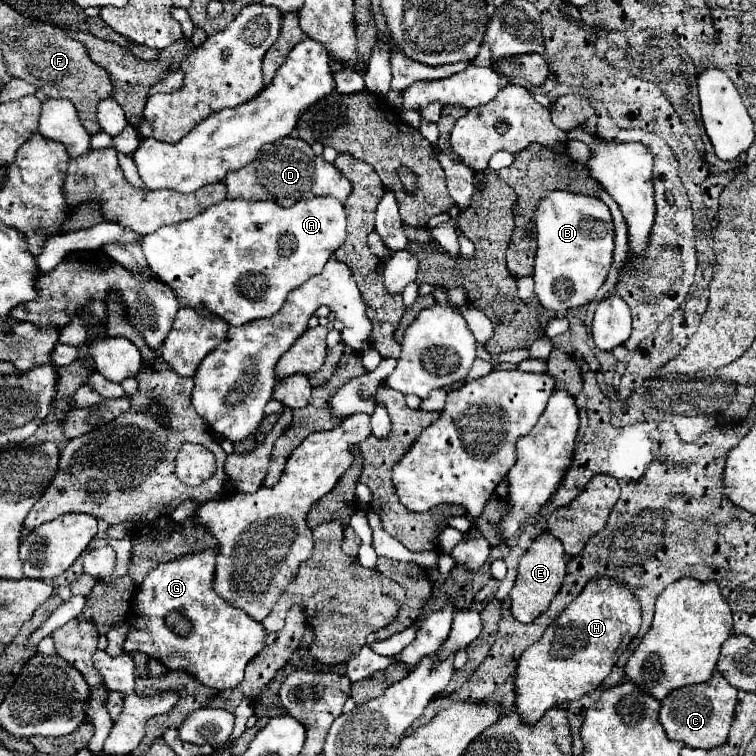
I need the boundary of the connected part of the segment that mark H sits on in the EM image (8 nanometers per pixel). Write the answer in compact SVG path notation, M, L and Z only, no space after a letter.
M610 578L590 580L578 598L558 616L554 624L546 628L542 638L524 650L516 670L516 712L520 712L526 724L536 724L546 710L564 702L578 700L580 696L596 690L604 678L612 672L620 654L628 648L642 624L642 610L638 598L624 584Z

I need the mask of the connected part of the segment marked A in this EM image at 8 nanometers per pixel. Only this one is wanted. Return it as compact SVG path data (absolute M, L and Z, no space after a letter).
M332 196L300 200L290 208L282 208L272 202L224 200L206 208L206 212L192 220L164 226L154 234L144 236L142 250L152 272L172 288L180 306L192 310L208 308L230 326L242 326L258 318L274 316L286 302L290 290L322 272L328 258L344 244L344 238L346 212L340 200Z

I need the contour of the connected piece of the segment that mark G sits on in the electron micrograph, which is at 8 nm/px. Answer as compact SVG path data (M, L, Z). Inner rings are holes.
M214 550L158 564L138 586L126 614L132 632L124 642L124 650L130 654L144 652L162 662L168 670L186 670L212 690L228 690L242 682L246 664L264 648L266 632L260 622L252 620L244 610L230 606L214 592L214 564ZM170 610L178 610L190 620L192 628L186 638L180 638L166 628L164 616Z

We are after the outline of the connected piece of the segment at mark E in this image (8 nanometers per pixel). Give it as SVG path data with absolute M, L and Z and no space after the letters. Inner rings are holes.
M550 532L540 534L532 542L532 546L526 550L526 554L520 558L518 578L510 592L512 616L522 624L528 624L534 618L538 618L550 606L552 598L558 594L558 590L564 582L564 576L566 576L566 554L564 554L562 542L556 540Z

